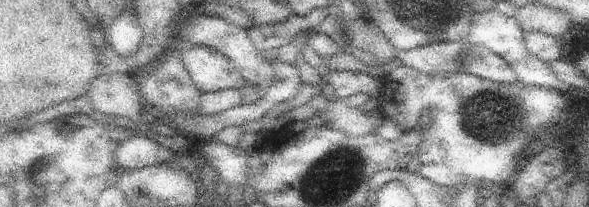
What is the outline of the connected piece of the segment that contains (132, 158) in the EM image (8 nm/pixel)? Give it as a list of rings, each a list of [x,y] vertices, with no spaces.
[[[132,132],[122,143],[117,154],[117,164],[126,170],[139,169],[148,165],[157,165],[174,157],[173,152],[164,148],[153,139]]]

